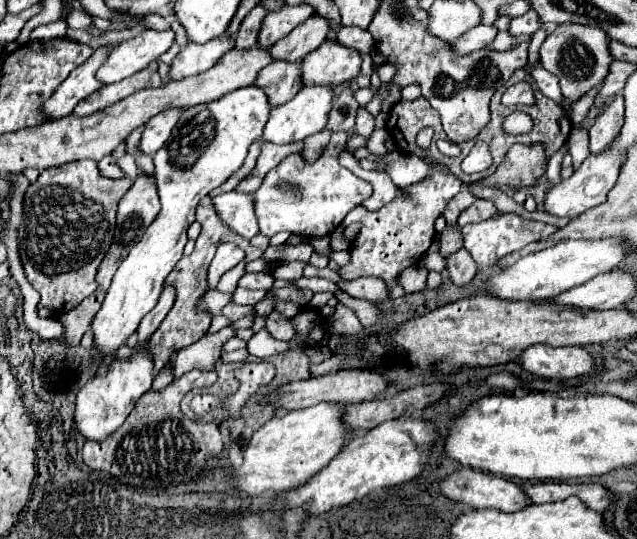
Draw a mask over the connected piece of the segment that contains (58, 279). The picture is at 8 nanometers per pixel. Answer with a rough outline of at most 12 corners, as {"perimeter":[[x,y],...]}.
{"perimeter":[[97,162],[27,188],[19,256],[39,308],[97,290],[133,182]]}

